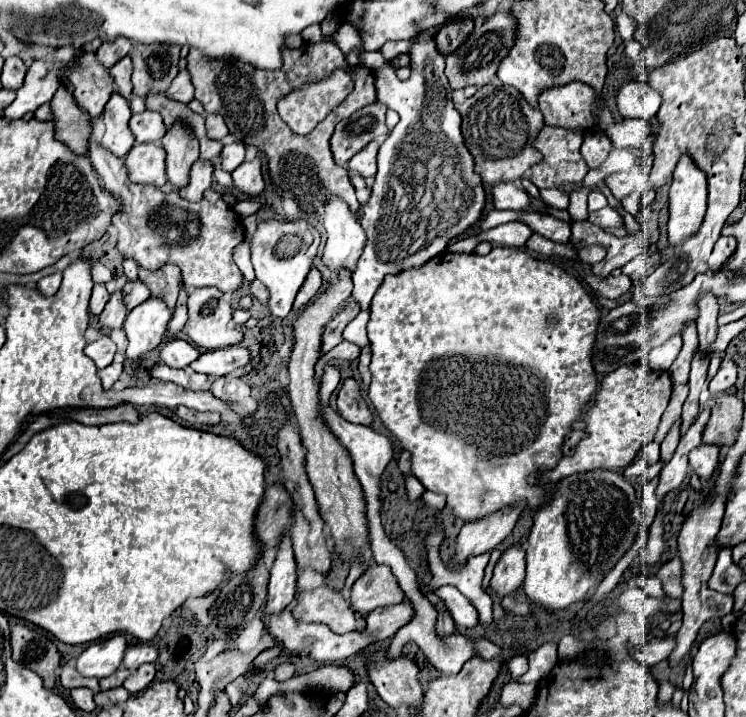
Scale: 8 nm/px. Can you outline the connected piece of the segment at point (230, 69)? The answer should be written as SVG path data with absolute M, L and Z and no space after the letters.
M323 39L321 43L313 43L313 45L307 43L303 45L303 49L283 47L281 53L283 53L283 67L275 71L267 71L267 69L257 69L239 59L209 59L201 51L191 49L187 57L189 61L187 69L195 85L195 99L201 101L207 113L221 113L229 127L229 133L235 135L237 141L245 145L255 145L257 149L265 151L265 155L269 157L269 173L275 189L283 197L291 195L303 207L303 211L309 211L309 209L315 211L315 207L319 209L323 205L323 199L327 199L327 195L339 195L351 207L351 211L357 211L359 201L355 197L355 187L351 185L347 171L335 165L335 161L331 159L329 139L331 139L333 127L341 119L353 115L355 111L359 111L361 107L377 99L373 73L367 67L355 69L353 73L355 89L349 93L349 97L333 109L331 115L327 115L313 129L313 133L301 137L301 135L295 135L287 127L287 123L283 123L283 119L279 117L275 107L277 99L285 93L295 91L307 81L323 79L323 75L329 75L333 69L343 65L345 55L329 39Z

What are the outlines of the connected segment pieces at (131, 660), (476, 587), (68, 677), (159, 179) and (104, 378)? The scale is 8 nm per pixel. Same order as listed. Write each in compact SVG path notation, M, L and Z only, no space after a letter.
M141 643L135 647L129 647L123 659L123 665L127 665L127 669L133 673L139 665L143 663L153 663L157 659L157 649L151 643Z
M441 529L433 531L427 537L427 541L425 541L425 547L429 551L429 569L435 571L435 575L433 575L431 583L425 585L423 593L429 593L429 591L433 591L435 587L441 587L441 585L453 585L453 587L457 587L473 603L473 607L479 613L479 623L481 625L489 625L493 621L491 597L481 587L483 571L485 571L487 561L489 561L489 553L475 555L465 565L451 569L439 557L439 543L441 541L443 541Z
M71 663L63 665L63 671L61 671L61 677L59 677L61 685L65 689L73 689L73 687L89 687L91 691L99 691L99 681L97 679L89 679L89 677L83 677Z
M155 143L135 145L127 155L127 169L135 183L149 183L155 187L167 183L165 151Z
M115 361L115 363L111 363L109 367L105 367L105 369L97 371L97 375L99 375L99 379L101 379L103 387L105 387L105 389L111 389L111 387L113 387L113 383L119 379L121 371L123 371L123 363L117 363L117 361Z

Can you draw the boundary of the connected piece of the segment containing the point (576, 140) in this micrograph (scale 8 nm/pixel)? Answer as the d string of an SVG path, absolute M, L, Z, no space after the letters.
M543 127L535 139L543 161L531 167L531 181L539 187L557 187L561 183L581 183L589 167L583 161L579 147L583 137L569 129Z

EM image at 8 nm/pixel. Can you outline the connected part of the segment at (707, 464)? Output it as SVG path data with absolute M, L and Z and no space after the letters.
M699 445L695 447L695 451L689 453L689 465L691 471L695 471L699 477L703 479L711 479L715 467L719 461L719 447L717 445Z

